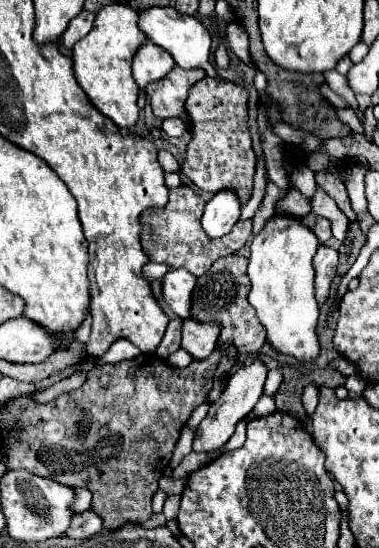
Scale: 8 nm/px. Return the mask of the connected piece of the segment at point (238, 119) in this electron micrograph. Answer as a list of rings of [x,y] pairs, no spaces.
[[[203,77],[189,89],[185,101],[185,113],[189,117],[191,141],[187,145],[187,157],[183,173],[203,191],[219,193],[221,189],[233,189],[239,193],[241,203],[249,199],[255,175],[255,151],[251,147],[251,133],[247,123],[249,91],[233,81],[221,77]]]

